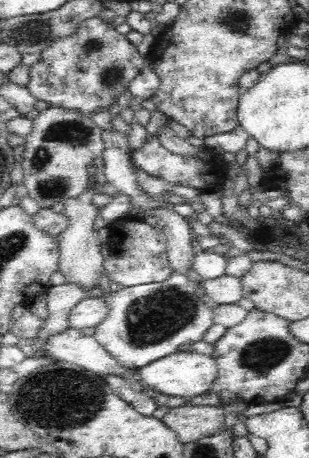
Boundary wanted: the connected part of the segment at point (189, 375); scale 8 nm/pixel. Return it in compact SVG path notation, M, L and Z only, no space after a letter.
M179 351L143 367L138 372L143 383L160 393L195 398L213 389L214 382L218 377L218 370L215 357L208 357L194 351Z

